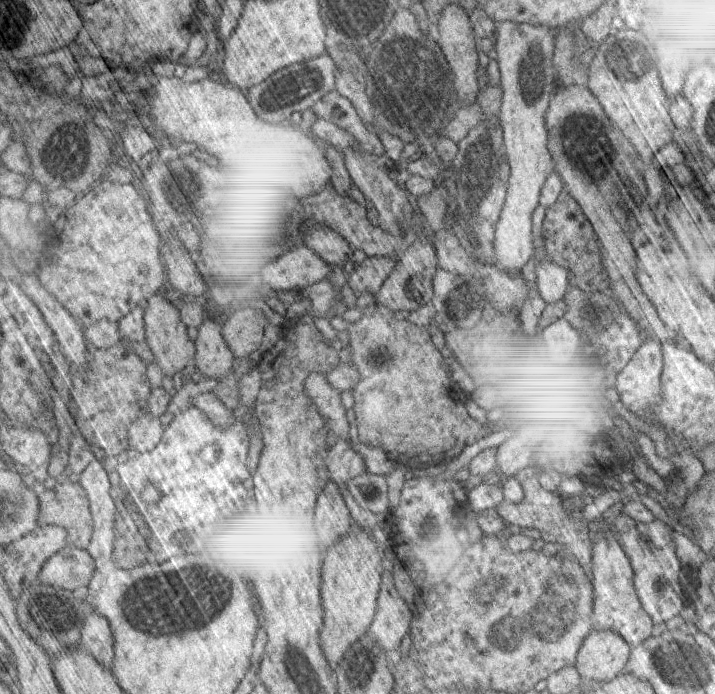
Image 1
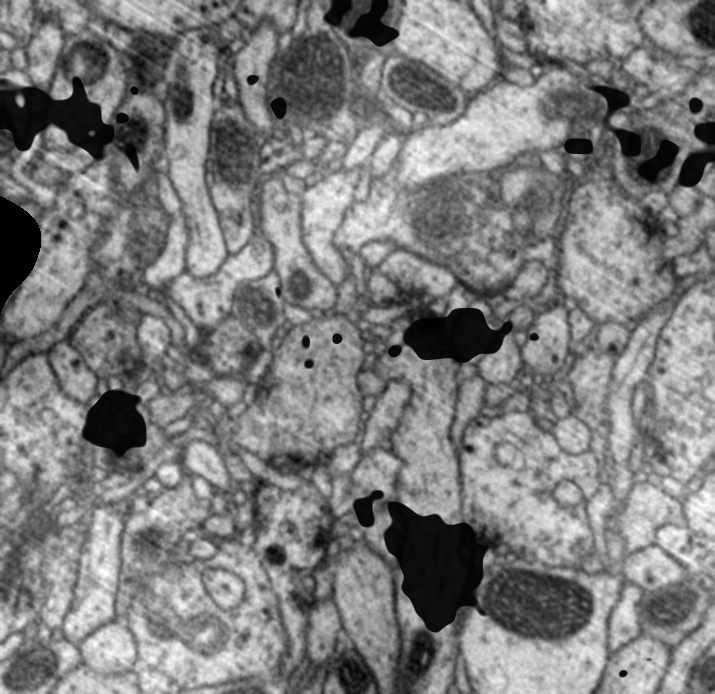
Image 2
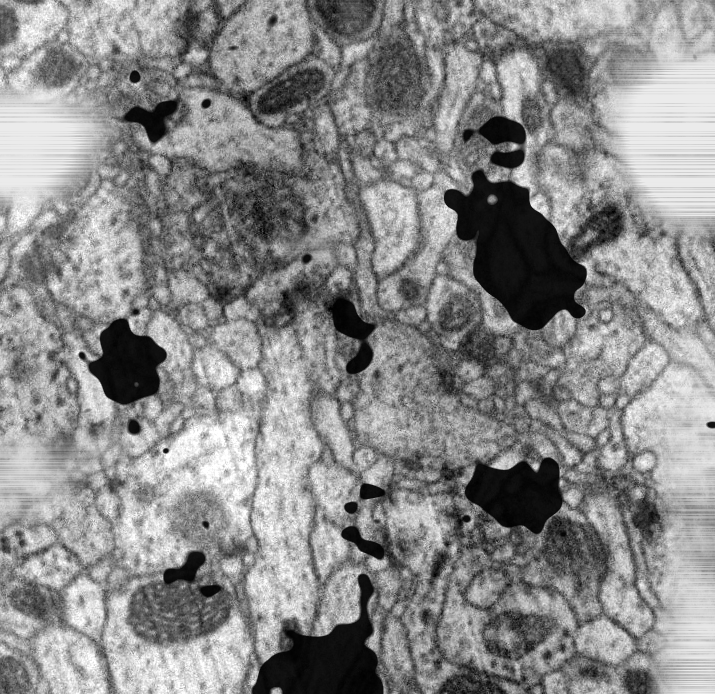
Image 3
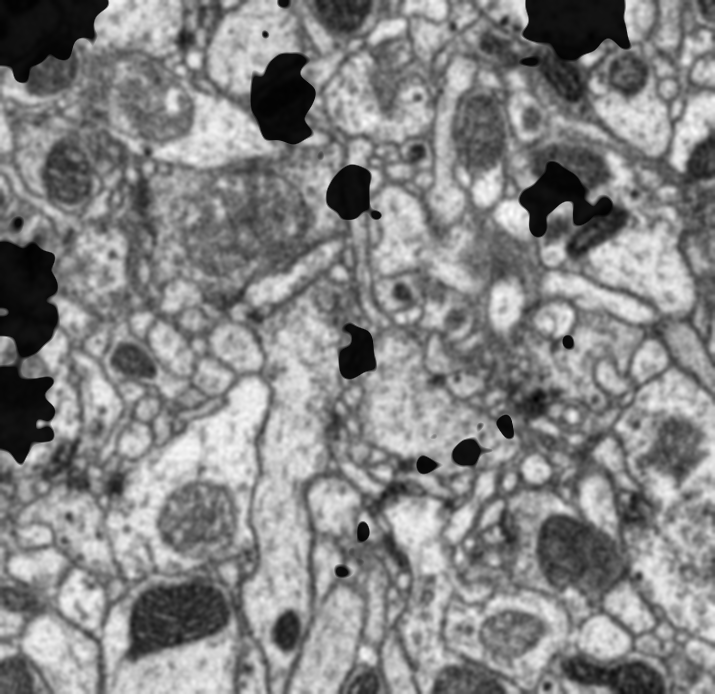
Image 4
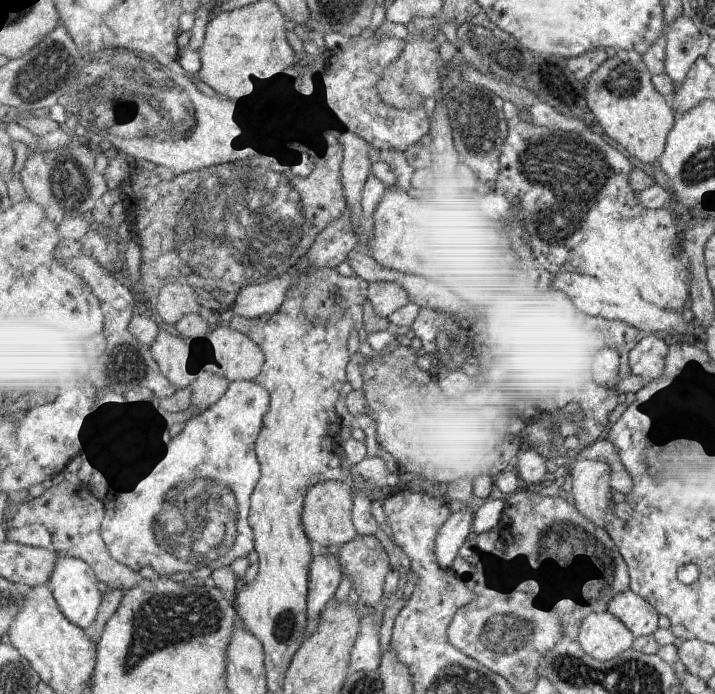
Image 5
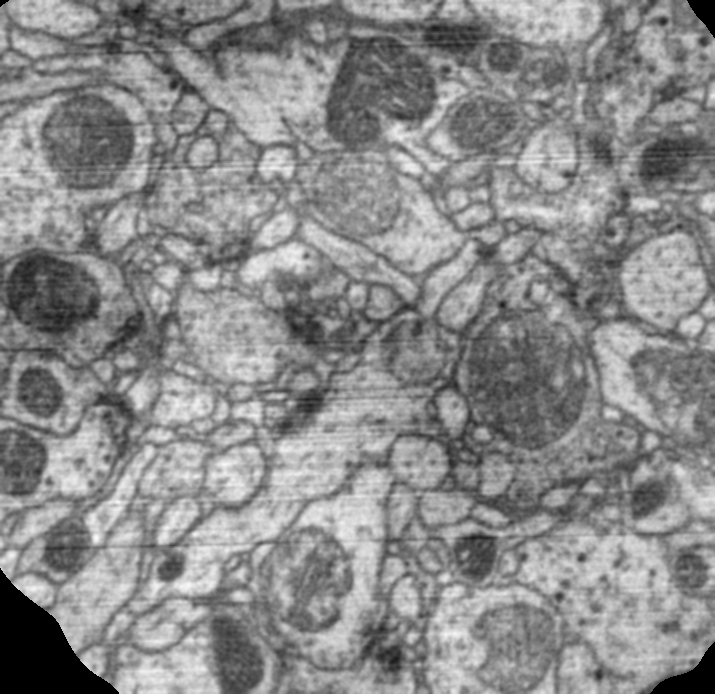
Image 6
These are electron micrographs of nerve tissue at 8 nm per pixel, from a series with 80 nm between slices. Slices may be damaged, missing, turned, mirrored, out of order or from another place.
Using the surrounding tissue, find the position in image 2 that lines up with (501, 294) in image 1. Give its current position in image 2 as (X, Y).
(213, 294)

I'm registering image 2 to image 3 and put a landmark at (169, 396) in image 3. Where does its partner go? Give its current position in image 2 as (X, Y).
(545, 396)

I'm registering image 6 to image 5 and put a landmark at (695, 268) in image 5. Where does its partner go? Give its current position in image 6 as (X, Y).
(229, 25)

